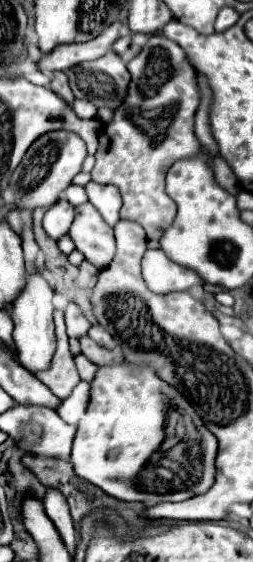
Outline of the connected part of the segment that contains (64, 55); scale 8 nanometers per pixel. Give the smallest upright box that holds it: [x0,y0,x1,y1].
[37,23,121,73]

